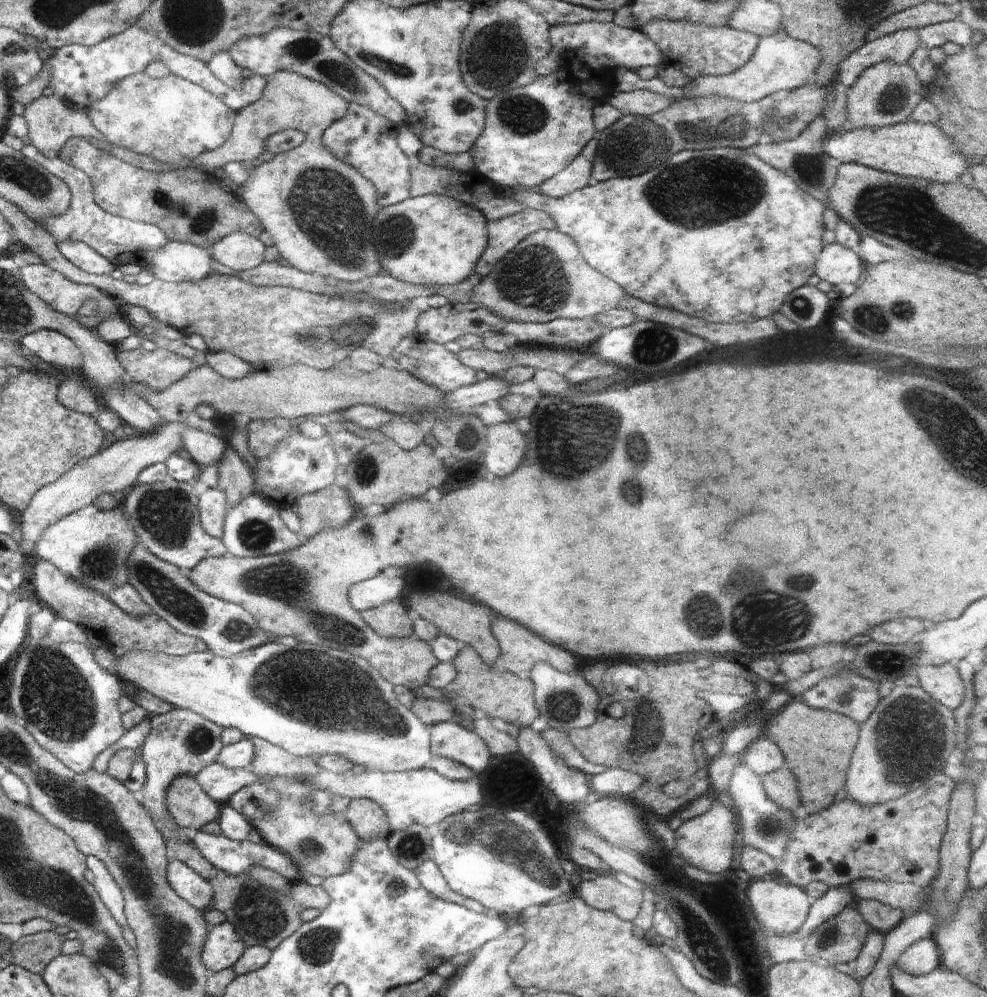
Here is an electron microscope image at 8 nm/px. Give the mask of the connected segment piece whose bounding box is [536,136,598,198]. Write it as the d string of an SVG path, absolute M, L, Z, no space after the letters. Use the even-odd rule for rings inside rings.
M594 136L564 170L542 182L536 190L544 194L544 197L562 198L591 184L593 162L598 149L597 140L598 136Z

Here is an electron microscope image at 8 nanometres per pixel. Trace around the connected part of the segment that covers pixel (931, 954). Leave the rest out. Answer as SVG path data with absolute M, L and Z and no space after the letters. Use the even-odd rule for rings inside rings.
M933 938L911 944L897 960L897 967L908 974L922 977L940 966L940 952Z

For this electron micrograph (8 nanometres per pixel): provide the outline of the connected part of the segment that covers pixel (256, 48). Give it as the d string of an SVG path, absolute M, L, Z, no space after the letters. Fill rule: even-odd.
M274 29L260 37L246 37L234 43L227 52L234 63L250 74L271 77L279 70L299 74L324 84L339 94L346 102L362 104L376 111L376 114L392 121L396 128L408 122L406 111L373 76L354 66L351 60L332 42L328 36L316 31L300 29Z

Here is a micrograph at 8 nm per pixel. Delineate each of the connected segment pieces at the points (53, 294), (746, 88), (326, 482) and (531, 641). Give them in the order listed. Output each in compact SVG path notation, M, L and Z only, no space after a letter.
M43 262L36 266L26 266L23 279L27 289L44 298L44 302L52 306L52 310L67 314L69 317L77 314L84 301L96 298L102 300L106 316L116 314L112 302L108 298L102 298L96 287L72 282L60 271L54 272Z
M784 30L760 37L752 58L738 70L727 75L702 75L685 88L689 95L716 95L740 102L754 102L779 90L792 90L811 82L811 76L822 62L822 51L815 46L792 38Z
M298 433L290 435L277 445L277 449L272 455L266 458L257 458L257 466L254 468L257 494L260 494L267 502L275 504L278 508L286 508L296 504L302 495L332 485L336 477L336 468L339 465L334 450L333 438L328 434L319 439L311 439Z
M496 618L496 640L502 648L502 664L506 670L520 674L528 672L536 662L546 660L548 664L556 666L558 670L572 670L574 668L574 656L570 656L566 650L538 638L528 628L508 620L508 618Z

